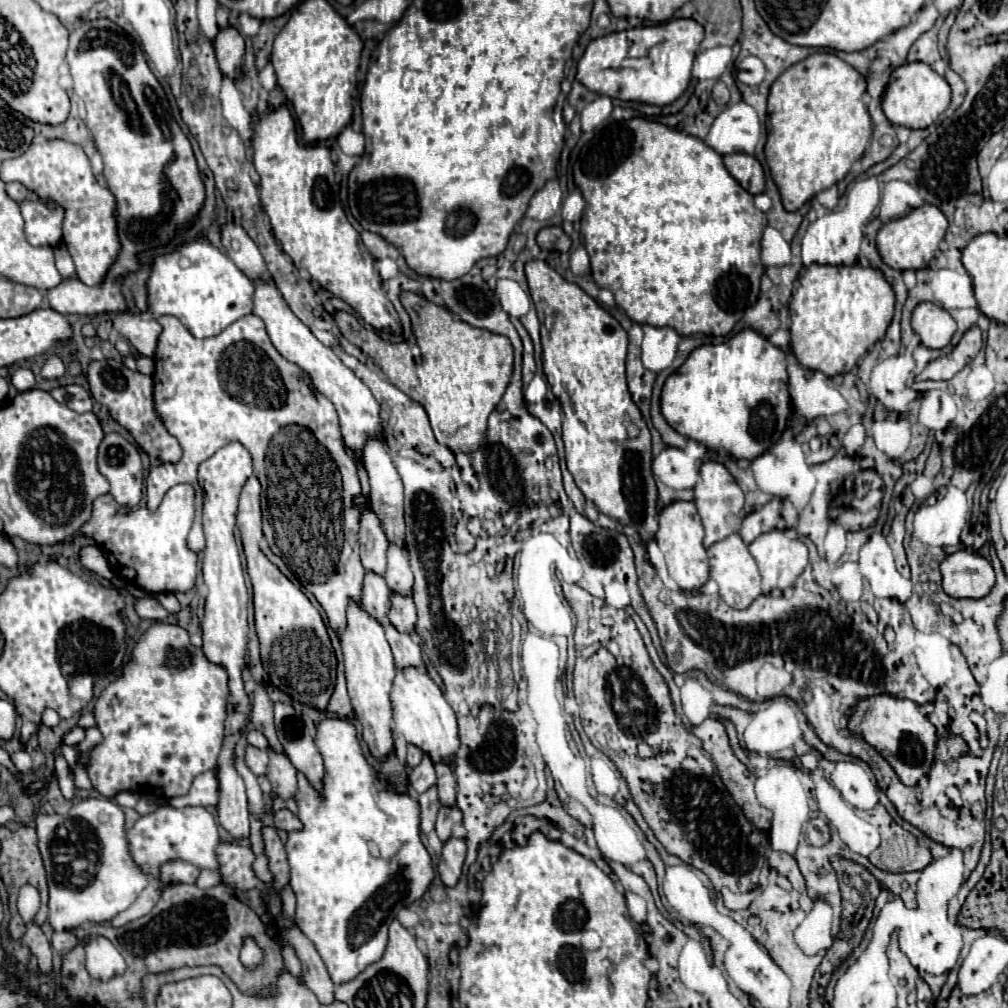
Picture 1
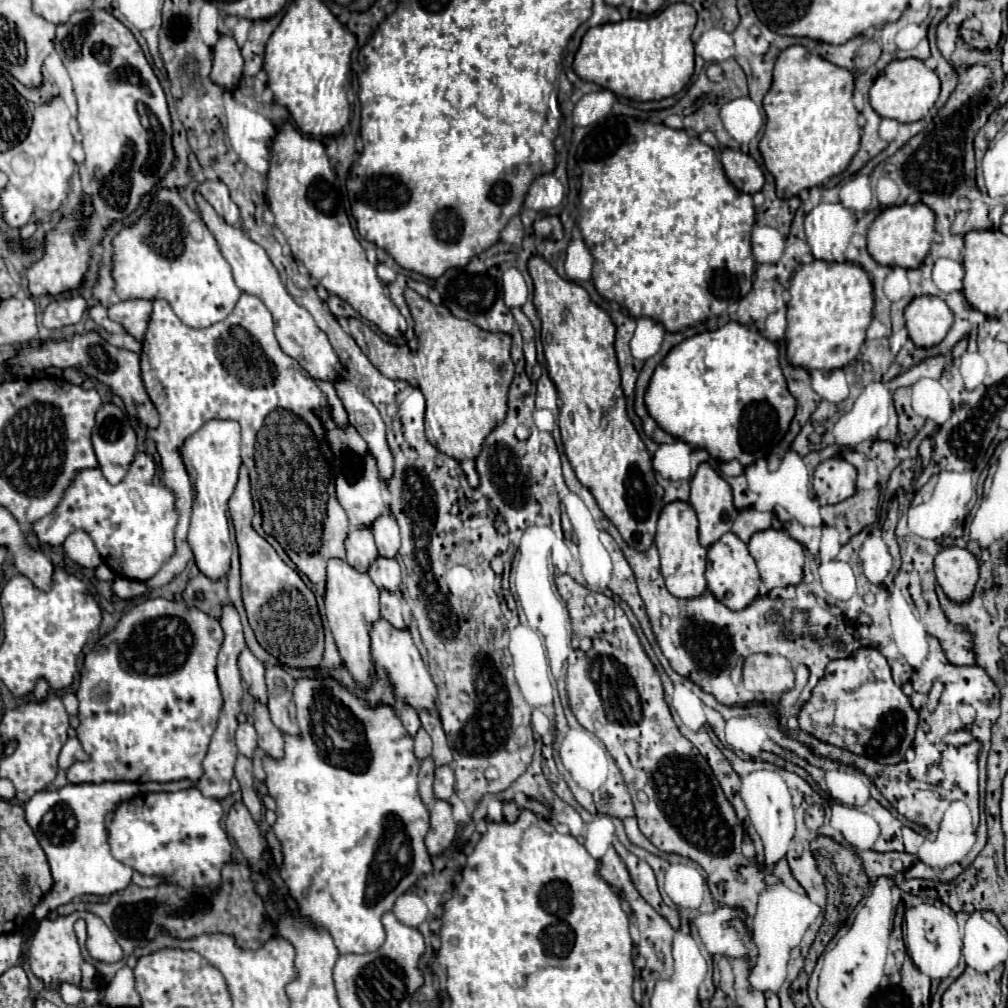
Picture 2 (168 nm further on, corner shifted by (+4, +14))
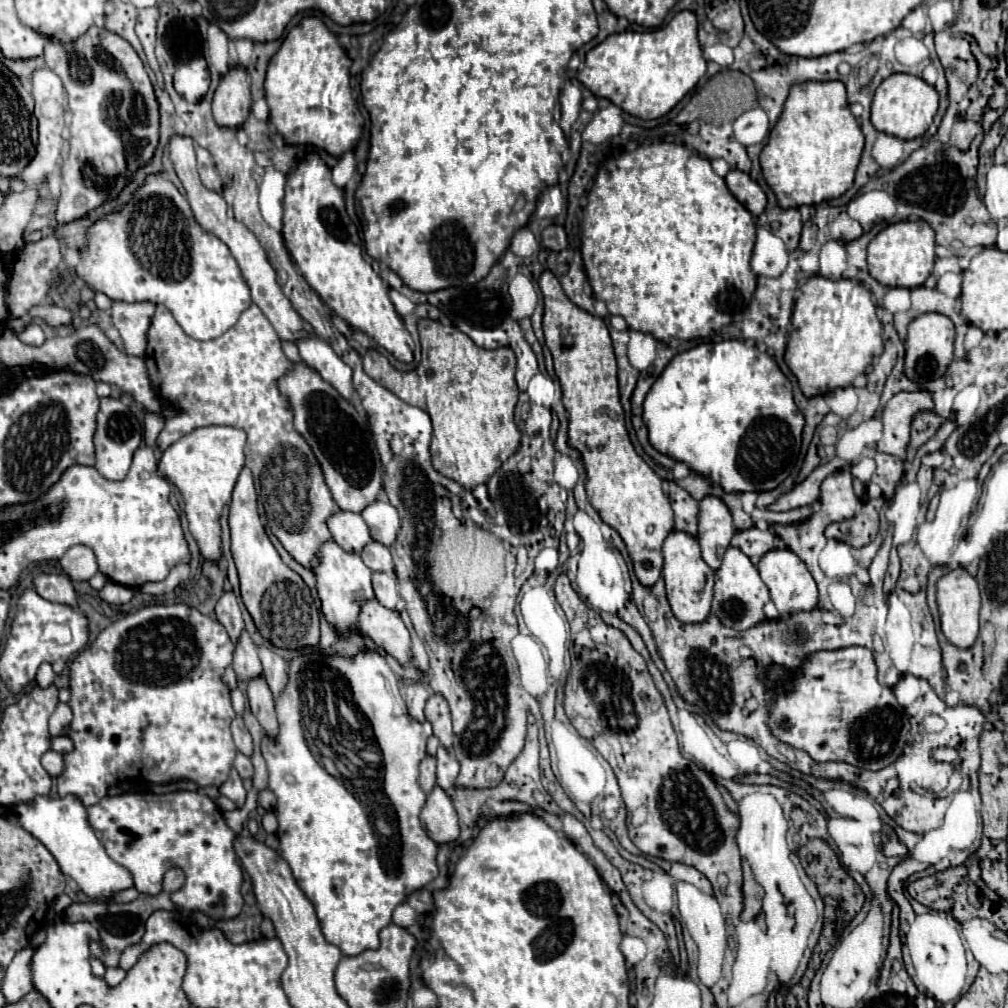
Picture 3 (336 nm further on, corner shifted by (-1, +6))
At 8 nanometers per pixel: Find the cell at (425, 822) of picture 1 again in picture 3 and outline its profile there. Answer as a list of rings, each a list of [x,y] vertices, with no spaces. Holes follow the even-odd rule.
[[[427,756],[427,758],[421,762],[419,784],[421,784],[421,788],[423,788],[425,794],[429,794],[429,790],[433,790],[433,786],[437,784],[437,782],[435,782],[435,758]]]

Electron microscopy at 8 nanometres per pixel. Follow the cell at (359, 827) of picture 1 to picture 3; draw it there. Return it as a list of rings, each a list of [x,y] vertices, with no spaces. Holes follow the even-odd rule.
[[[365,650],[359,652],[355,658],[341,658],[341,656],[325,656],[321,652],[301,652],[301,656],[297,656],[295,660],[291,660],[289,664],[291,674],[289,674],[289,682],[287,688],[283,692],[283,696],[277,700],[277,720],[279,720],[279,736],[275,742],[271,742],[271,738],[263,736],[263,758],[267,760],[267,768],[269,768],[269,790],[277,796],[277,806],[275,806],[275,814],[279,820],[279,848],[277,852],[281,854],[281,858],[287,860],[287,864],[291,866],[293,878],[297,882],[297,886],[305,892],[305,896],[311,900],[317,918],[321,922],[321,930],[325,934],[325,938],[339,946],[341,952],[345,956],[357,956],[365,950],[377,950],[379,946],[379,932],[391,924],[391,914],[395,910],[397,904],[405,902],[405,898],[415,892],[421,890],[425,884],[429,884],[433,878],[437,878],[439,868],[437,868],[437,844],[427,836],[427,832],[421,826],[419,814],[425,806],[425,792],[419,786],[419,764],[421,758],[425,758],[425,744],[427,738],[431,736],[431,724],[429,722],[415,722],[405,706],[405,700],[401,696],[401,686],[397,676],[391,672],[391,668],[387,666],[385,658],[379,652],[373,650]]]

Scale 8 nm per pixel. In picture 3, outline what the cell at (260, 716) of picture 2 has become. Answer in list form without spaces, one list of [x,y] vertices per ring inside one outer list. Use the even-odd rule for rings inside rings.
[[[255,678],[247,684],[247,698],[251,712],[257,716],[263,732],[269,738],[275,738],[279,732],[277,716],[275,716],[275,702],[271,696],[271,690],[263,678]]]

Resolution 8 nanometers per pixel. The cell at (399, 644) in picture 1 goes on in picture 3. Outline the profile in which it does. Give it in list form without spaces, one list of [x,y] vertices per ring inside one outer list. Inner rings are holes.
[[[375,572],[373,574],[373,590],[375,598],[389,610],[395,610],[399,592],[397,592],[397,576],[395,574],[385,574],[385,572]]]

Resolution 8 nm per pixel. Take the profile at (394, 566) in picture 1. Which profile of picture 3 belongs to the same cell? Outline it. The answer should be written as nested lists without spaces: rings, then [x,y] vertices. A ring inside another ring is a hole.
[[[385,498],[367,506],[361,512],[361,516],[369,526],[373,540],[381,542],[387,548],[395,542],[397,530],[399,530],[399,516],[397,516],[397,510]]]

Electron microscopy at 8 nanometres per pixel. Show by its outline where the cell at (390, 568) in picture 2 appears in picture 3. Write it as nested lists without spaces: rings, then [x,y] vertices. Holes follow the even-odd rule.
[[[369,542],[363,552],[361,552],[363,562],[373,570],[373,572],[395,572],[393,558],[389,548],[385,548],[379,542]]]

